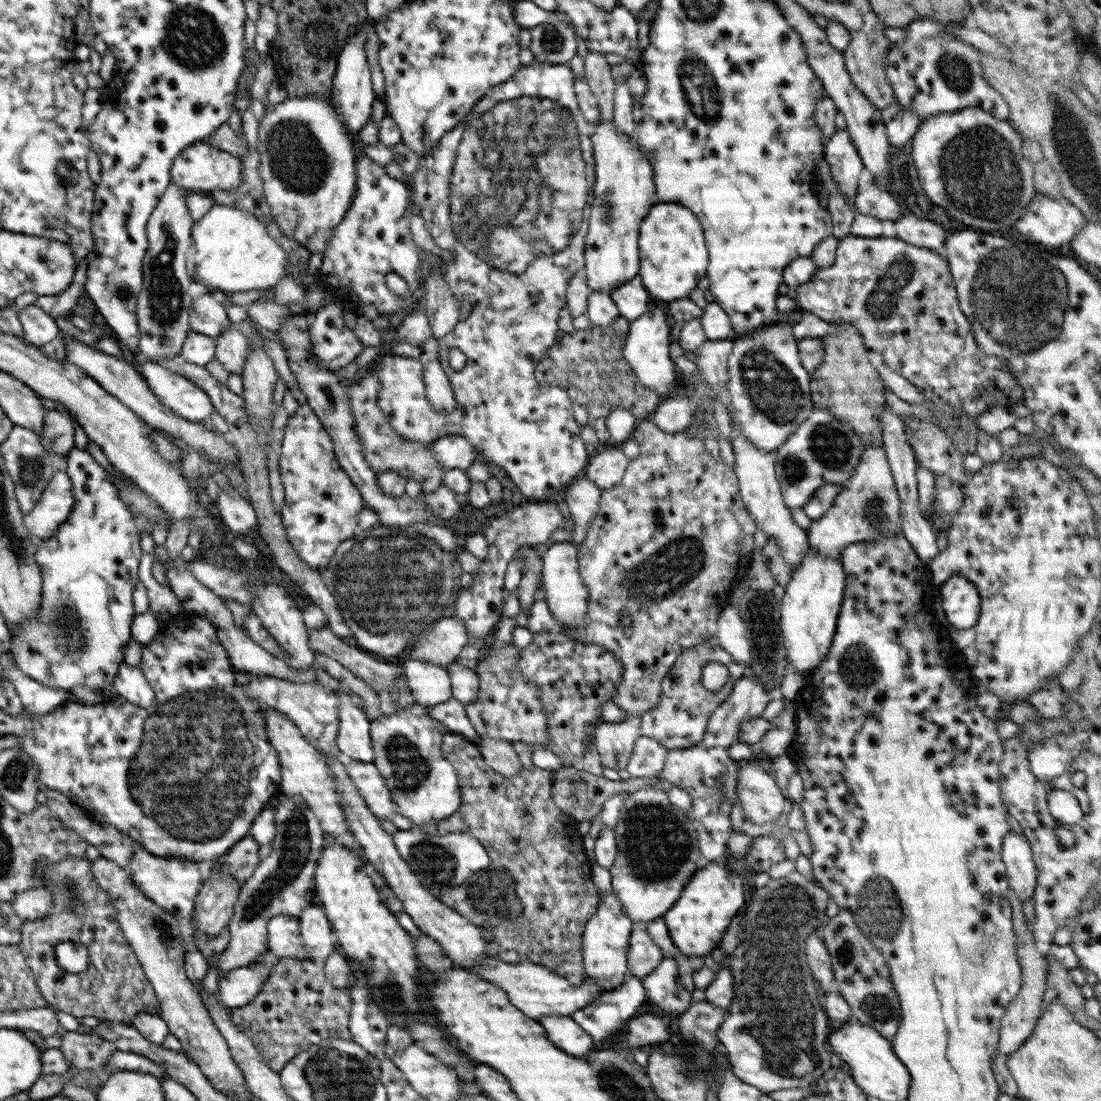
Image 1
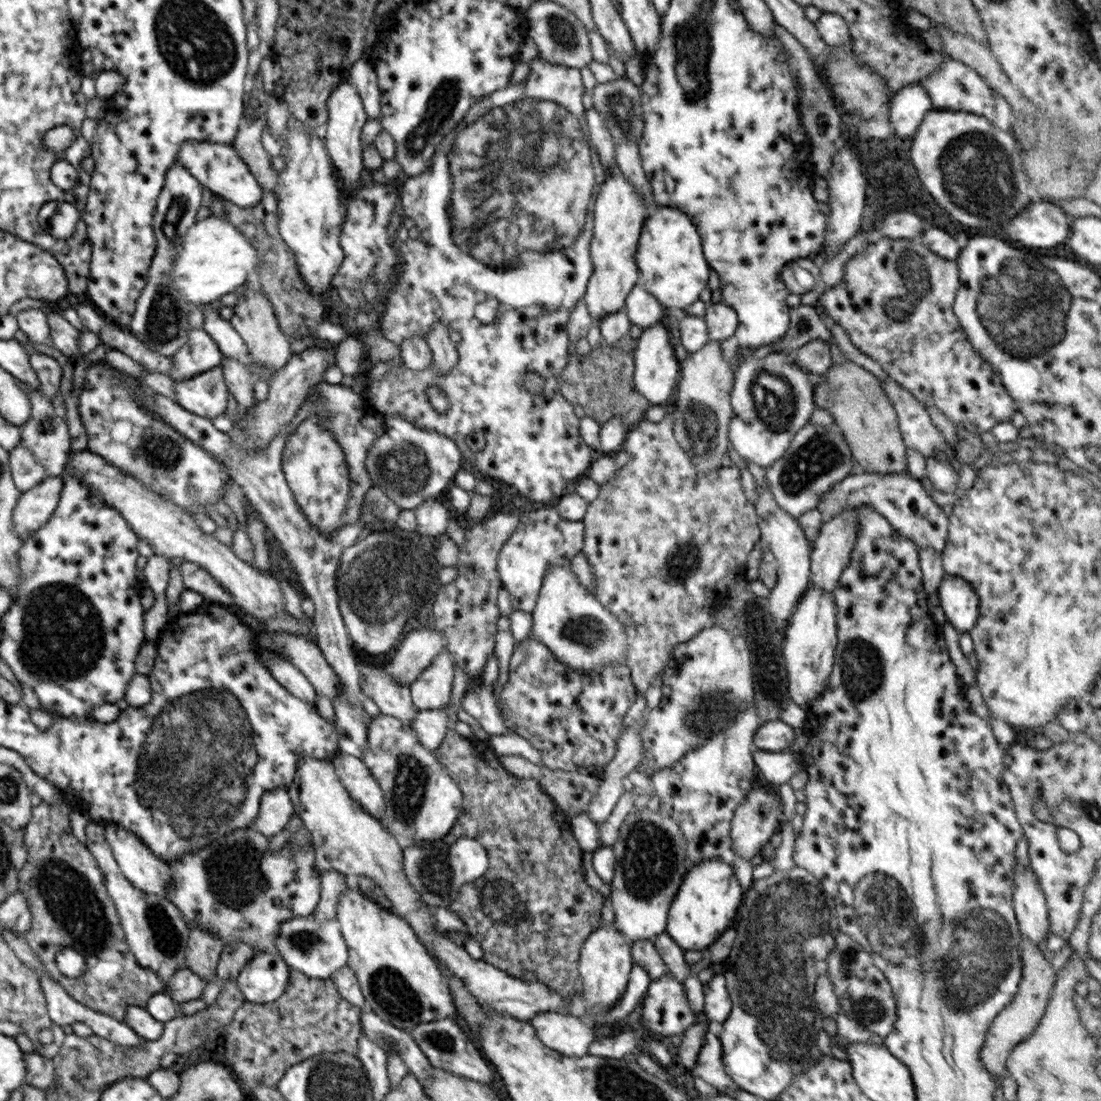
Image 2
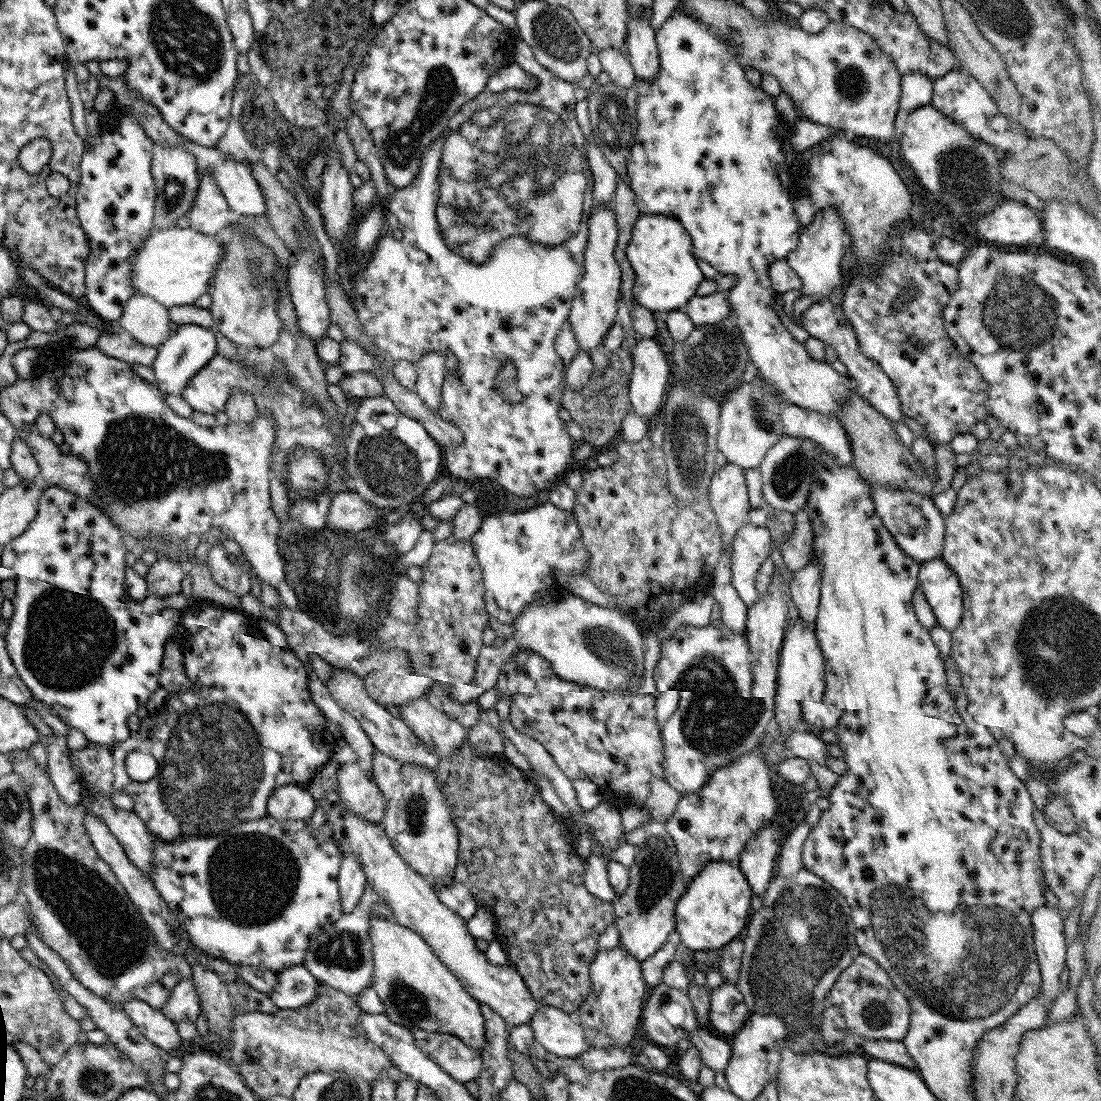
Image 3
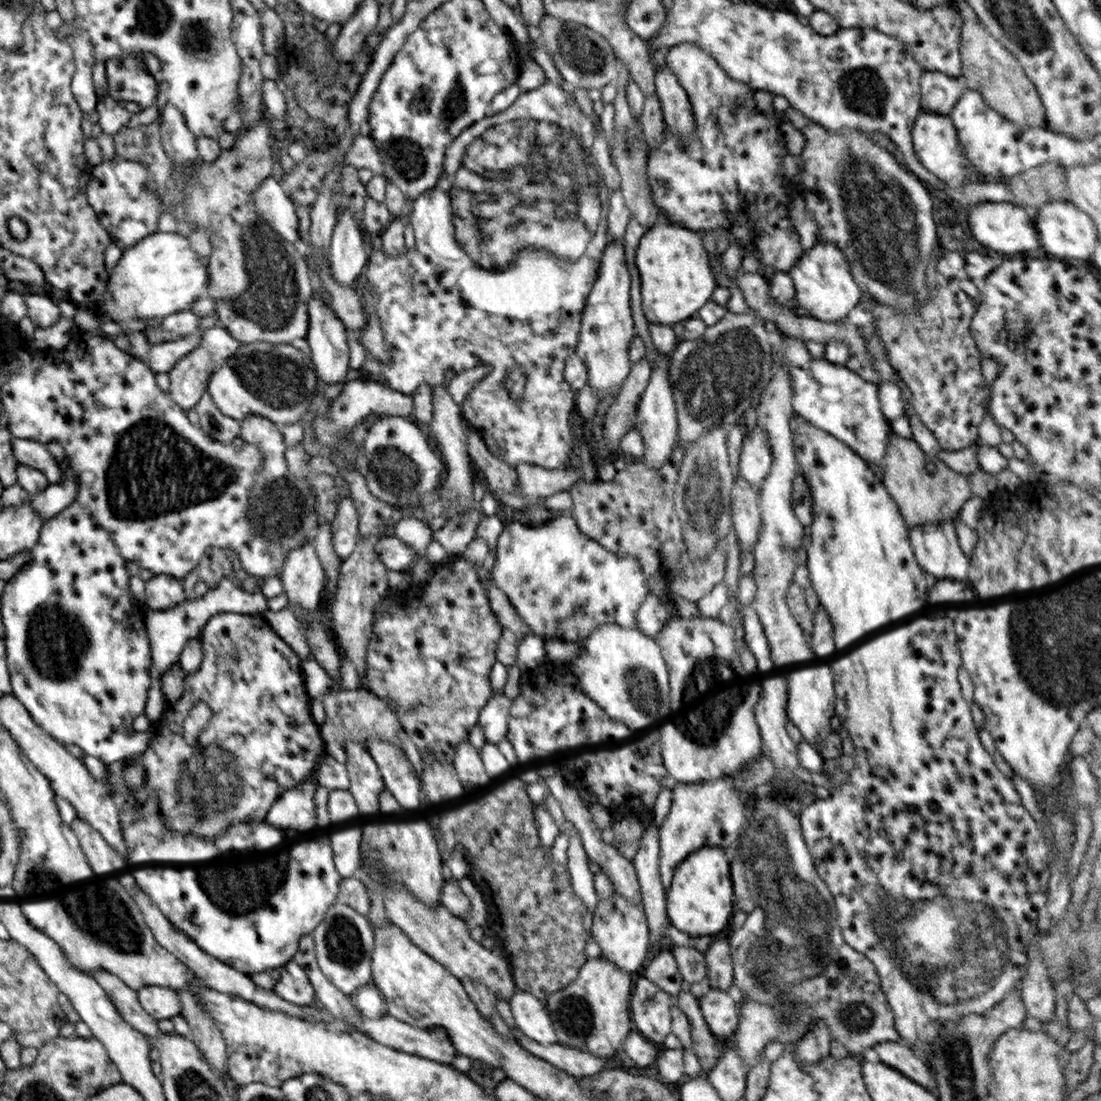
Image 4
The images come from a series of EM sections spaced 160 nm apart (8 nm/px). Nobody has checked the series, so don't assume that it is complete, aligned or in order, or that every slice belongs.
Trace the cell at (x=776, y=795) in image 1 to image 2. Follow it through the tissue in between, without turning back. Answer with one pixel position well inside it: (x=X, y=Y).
(x=752, y=830)

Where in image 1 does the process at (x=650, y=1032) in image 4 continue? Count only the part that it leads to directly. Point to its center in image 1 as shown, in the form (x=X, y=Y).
(x=664, y=988)

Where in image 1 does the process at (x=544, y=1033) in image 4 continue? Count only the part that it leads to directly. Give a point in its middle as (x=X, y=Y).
(x=564, y=1032)

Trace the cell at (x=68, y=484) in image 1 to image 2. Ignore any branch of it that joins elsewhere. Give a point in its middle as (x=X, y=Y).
(x=34, y=508)

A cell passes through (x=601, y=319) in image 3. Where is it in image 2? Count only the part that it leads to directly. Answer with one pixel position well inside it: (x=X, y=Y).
(x=619, y=213)

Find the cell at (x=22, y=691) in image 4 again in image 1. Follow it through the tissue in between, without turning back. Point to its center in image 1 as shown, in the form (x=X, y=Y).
(x=89, y=568)

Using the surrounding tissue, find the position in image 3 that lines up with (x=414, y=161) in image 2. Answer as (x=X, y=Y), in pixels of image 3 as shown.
(x=403, y=159)

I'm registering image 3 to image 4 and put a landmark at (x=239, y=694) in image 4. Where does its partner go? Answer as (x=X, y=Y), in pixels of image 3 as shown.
(x=247, y=685)

